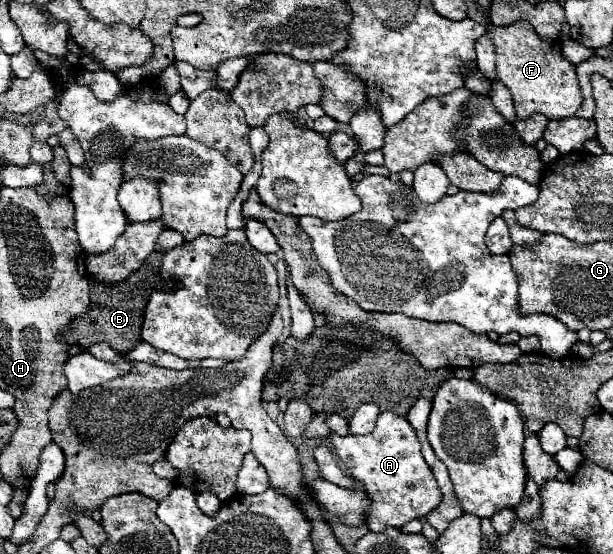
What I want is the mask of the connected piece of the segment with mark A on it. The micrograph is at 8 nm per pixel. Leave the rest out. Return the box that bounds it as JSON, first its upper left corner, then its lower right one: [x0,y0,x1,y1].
[331,411,442,533]

